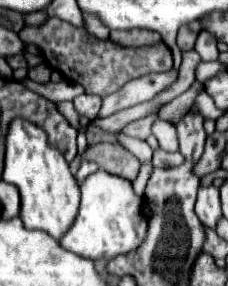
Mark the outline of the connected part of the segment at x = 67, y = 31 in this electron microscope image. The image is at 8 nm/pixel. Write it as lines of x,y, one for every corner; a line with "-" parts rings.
50,18
42,26
24,26
20,30
20,38
22,42
36,44
44,54
44,58
62,58
66,76
70,72
70,80
72,80
72,72
74,72
74,80
78,80
86,92
98,96
108,96
120,90
132,78
140,78
144,74
164,72
172,68
172,52
164,42
148,48
120,48
110,40
98,40
96,36
88,34
84,28
76,28
58,18

